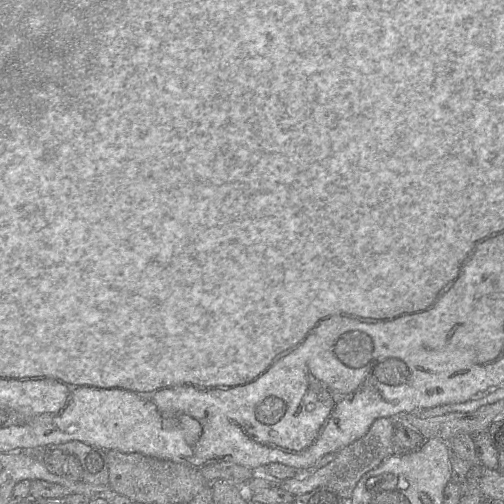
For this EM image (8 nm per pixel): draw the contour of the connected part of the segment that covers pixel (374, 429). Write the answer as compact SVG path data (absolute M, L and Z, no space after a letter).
M376 419L363 437L338 451L333 461L311 474L283 480L280 482L279 487L298 496L308 493L319 486L327 486L334 489L343 499L349 500L360 478L365 473L376 468L392 454L392 436L394 429L395 419Z

